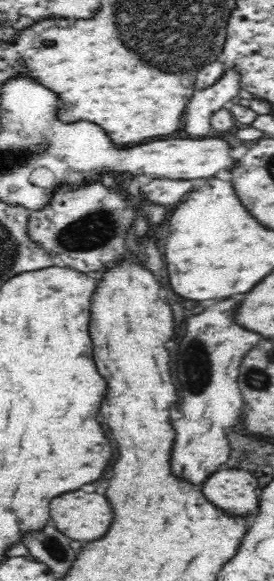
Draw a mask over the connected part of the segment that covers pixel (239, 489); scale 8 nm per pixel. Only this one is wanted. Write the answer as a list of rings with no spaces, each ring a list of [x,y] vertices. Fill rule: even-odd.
[[[220,469],[205,480],[203,495],[221,511],[233,517],[257,517],[257,479],[241,469]]]

